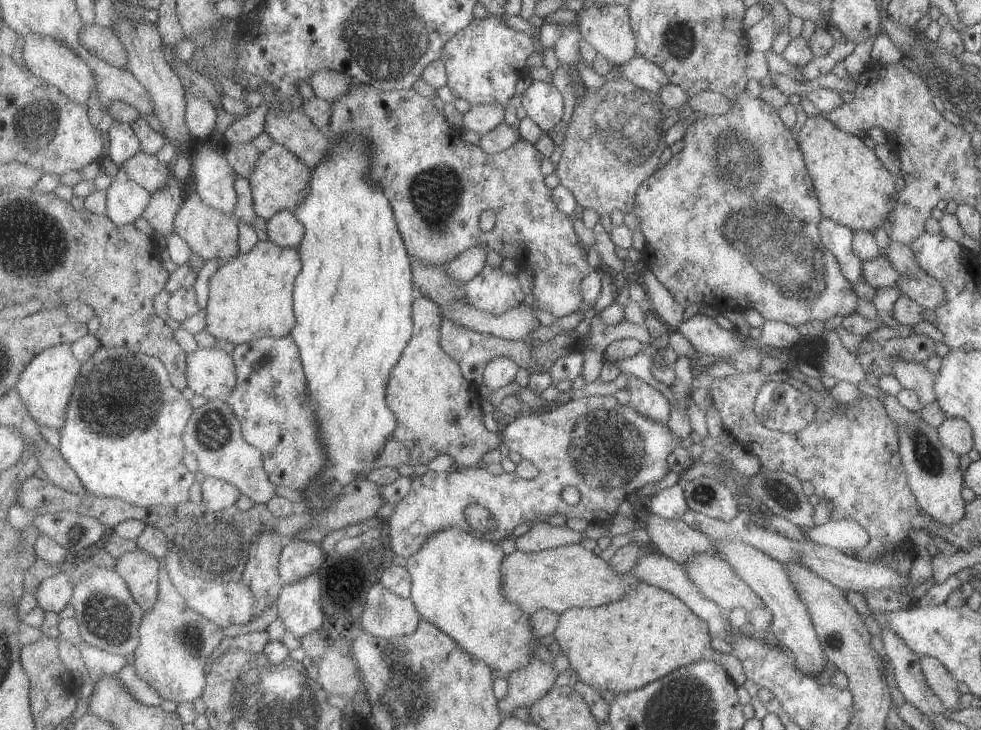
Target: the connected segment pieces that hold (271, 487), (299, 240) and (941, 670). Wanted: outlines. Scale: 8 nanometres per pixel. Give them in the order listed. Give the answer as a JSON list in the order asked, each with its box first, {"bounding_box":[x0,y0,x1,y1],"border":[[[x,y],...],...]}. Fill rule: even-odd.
[{"bounding_box":[185,398,277,503],"border":[[[215,398],[196,408],[185,434],[185,443],[206,477],[226,479],[258,503],[269,503],[276,496],[277,484],[265,467],[265,452],[246,440],[241,418],[227,400]]]},{"bounding_box":[269,211,307,249],"border":[[[282,211],[269,221],[271,239],[282,248],[300,249],[305,242],[307,228],[302,219],[292,211]]]},{"bounding_box":[920,655,962,712],"border":[[[924,655],[920,656],[920,660],[928,686],[950,712],[958,712],[962,694],[952,673],[937,658]]]}]

